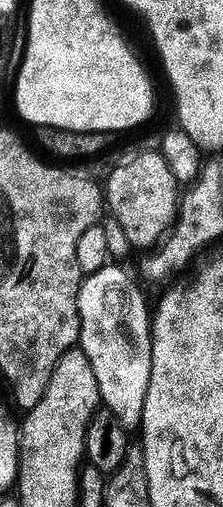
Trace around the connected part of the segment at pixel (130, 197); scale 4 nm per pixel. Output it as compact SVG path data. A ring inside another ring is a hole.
M161 151L142 152L122 164L104 180L104 204L109 215L120 222L134 250L153 250L170 235L178 218L180 186L168 170Z

